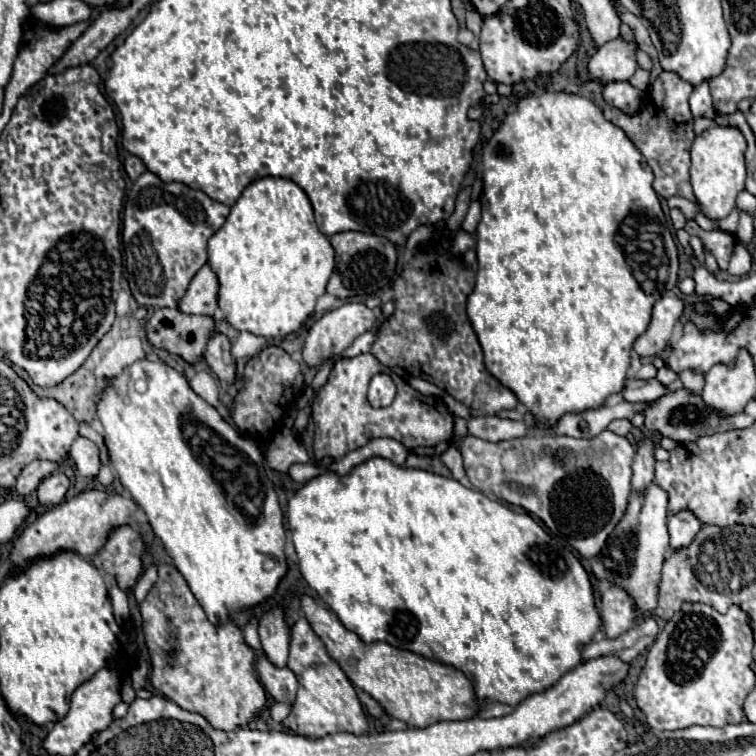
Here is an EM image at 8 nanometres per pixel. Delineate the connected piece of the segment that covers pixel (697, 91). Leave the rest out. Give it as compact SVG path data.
M703 81L701 85L697 85L689 97L689 105L691 105L691 113L695 117L715 117L715 109L711 103L711 93L709 93L709 83Z

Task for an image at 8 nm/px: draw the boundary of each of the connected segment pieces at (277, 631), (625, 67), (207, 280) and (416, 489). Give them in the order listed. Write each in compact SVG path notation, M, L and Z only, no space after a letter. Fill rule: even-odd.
M275 605L263 613L259 623L259 635L267 659L277 667L285 667L289 655L289 627L285 623L283 605Z
M623 37L601 45L587 63L589 77L595 81L629 79L637 69L635 49L637 45L625 41Z
M203 265L191 279L187 293L179 299L179 309L193 315L213 315L217 309L217 291L217 275L209 265Z
M373 457L357 465L345 477L327 471L311 479L289 499L287 521L303 577L349 631L357 633L365 643L385 641L397 649L407 649L425 659L433 659L463 671L471 679L475 697L479 701L499 701L515 707L525 697L549 689L561 675L579 665L583 647L591 643L593 635L601 627L601 615L595 607L591 577L581 561L567 547L551 543L551 535L527 513L515 513L503 503L491 501L481 491L463 487L452 477L435 475L421 469L403 469L387 459Z

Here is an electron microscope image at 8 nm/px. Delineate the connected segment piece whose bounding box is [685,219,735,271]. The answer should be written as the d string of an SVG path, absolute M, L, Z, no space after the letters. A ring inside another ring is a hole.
M687 219L685 231L689 235L697 235L703 241L703 247L713 253L713 257L717 259L721 271L727 269L729 257L731 257L731 253L735 249L735 235L731 235L727 231L721 231L721 229L717 229L717 231L703 231L693 219Z

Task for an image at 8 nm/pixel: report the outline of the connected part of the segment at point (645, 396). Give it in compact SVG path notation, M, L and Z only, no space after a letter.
M627 379L627 387L623 391L623 397L627 401L657 401L659 397L667 395L669 389L665 385L661 385L657 379Z

